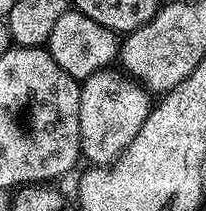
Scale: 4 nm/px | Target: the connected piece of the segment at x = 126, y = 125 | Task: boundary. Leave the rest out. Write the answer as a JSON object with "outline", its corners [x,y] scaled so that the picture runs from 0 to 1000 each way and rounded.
{"outline":[[[553,332],[471,336],[388,393],[393,749],[437,754],[417,763],[456,782],[549,773],[597,706],[641,687],[641,649],[680,630],[680,592],[699,592],[738,502],[733,436],[626,351]]]}

